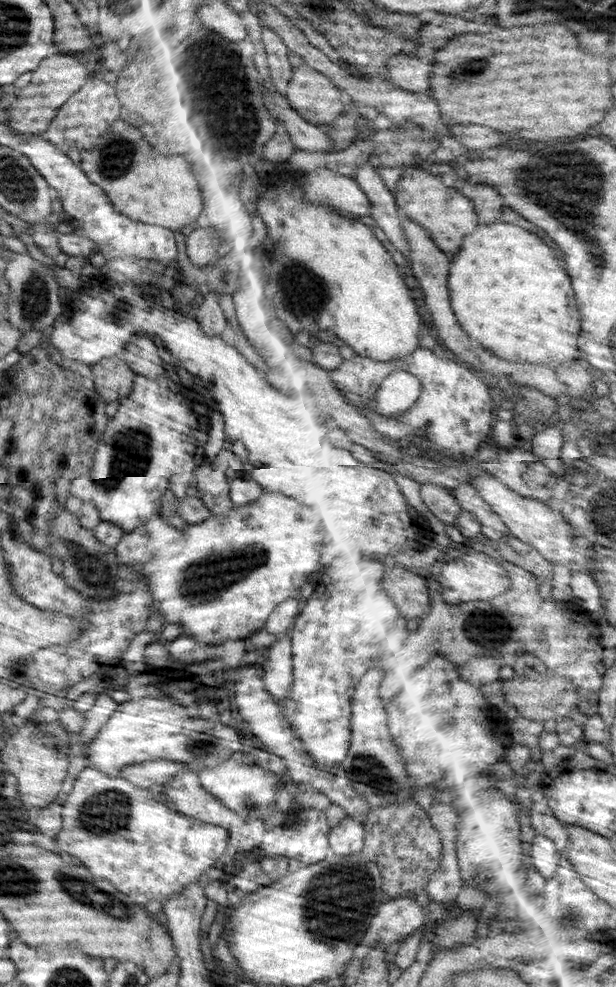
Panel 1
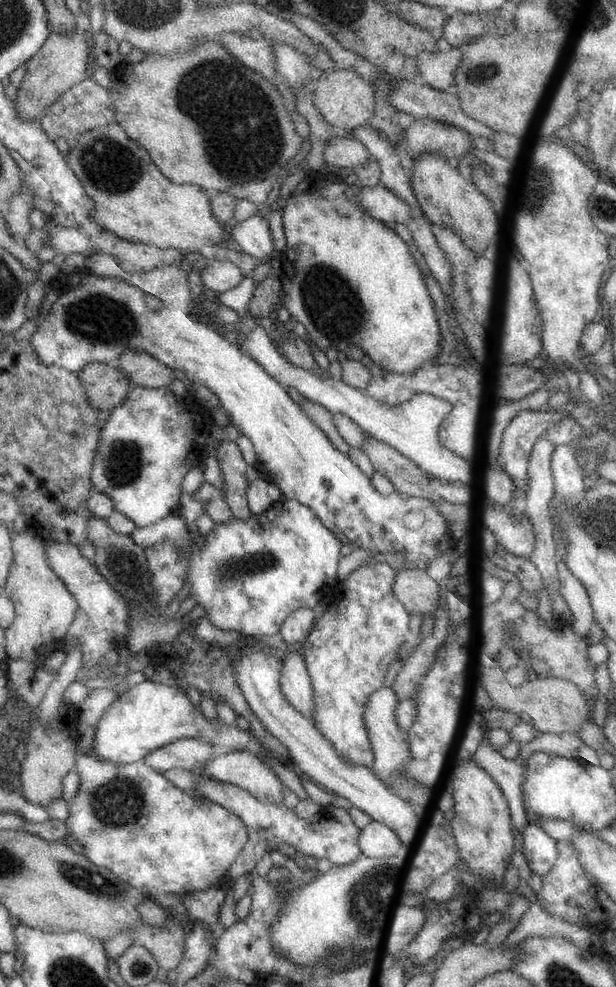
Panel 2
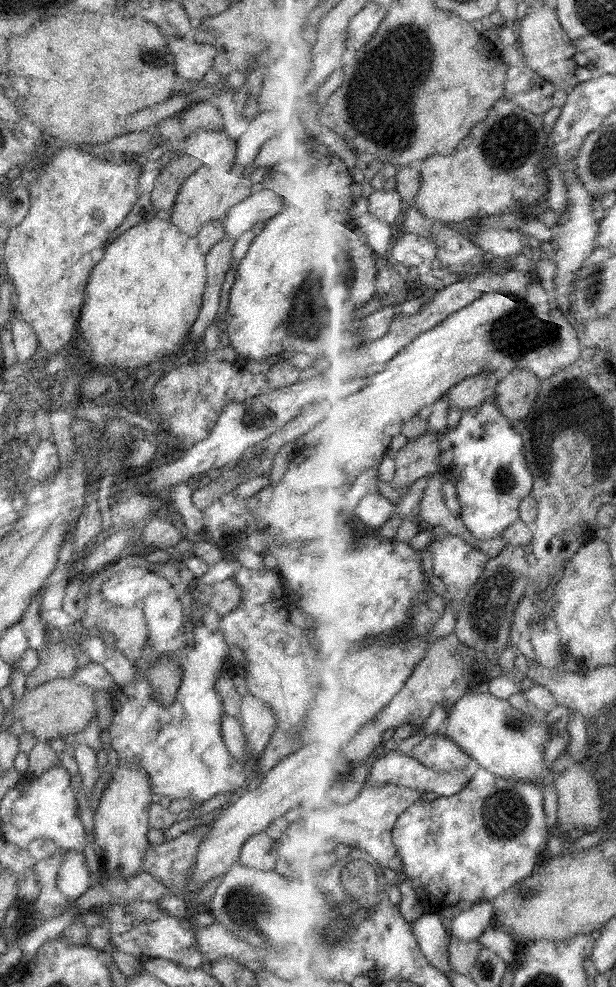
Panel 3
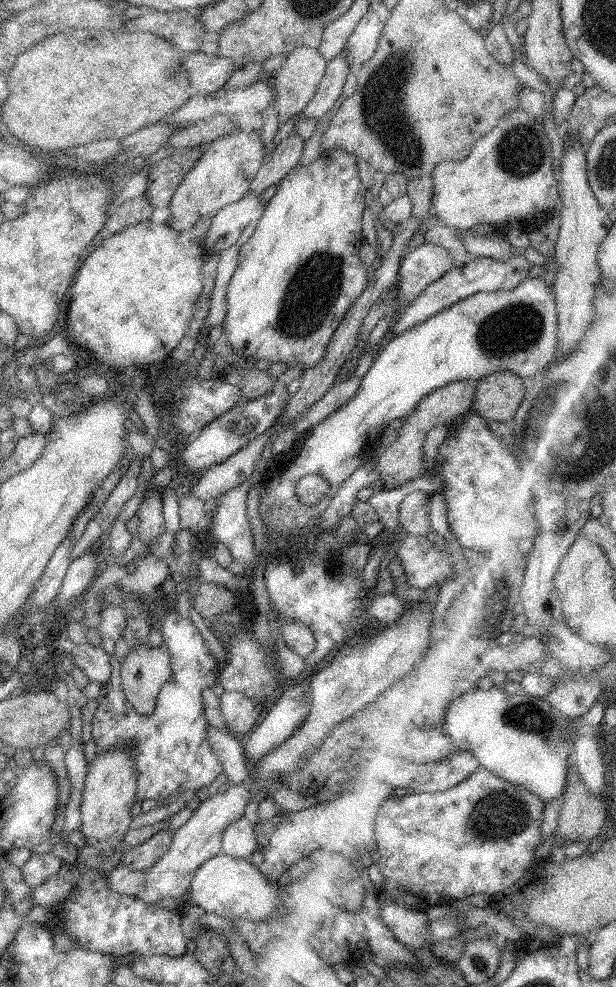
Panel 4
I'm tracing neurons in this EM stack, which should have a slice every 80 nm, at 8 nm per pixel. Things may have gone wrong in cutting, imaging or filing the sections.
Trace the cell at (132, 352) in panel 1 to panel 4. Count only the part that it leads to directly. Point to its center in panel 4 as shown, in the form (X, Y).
(402, 462)

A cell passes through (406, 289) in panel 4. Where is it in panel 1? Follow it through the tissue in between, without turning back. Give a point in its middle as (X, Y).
(202, 245)

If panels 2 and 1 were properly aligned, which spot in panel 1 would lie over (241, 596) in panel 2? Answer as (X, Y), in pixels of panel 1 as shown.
(230, 597)

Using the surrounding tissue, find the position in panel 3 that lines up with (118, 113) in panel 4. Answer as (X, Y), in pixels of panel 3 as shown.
(101, 95)

